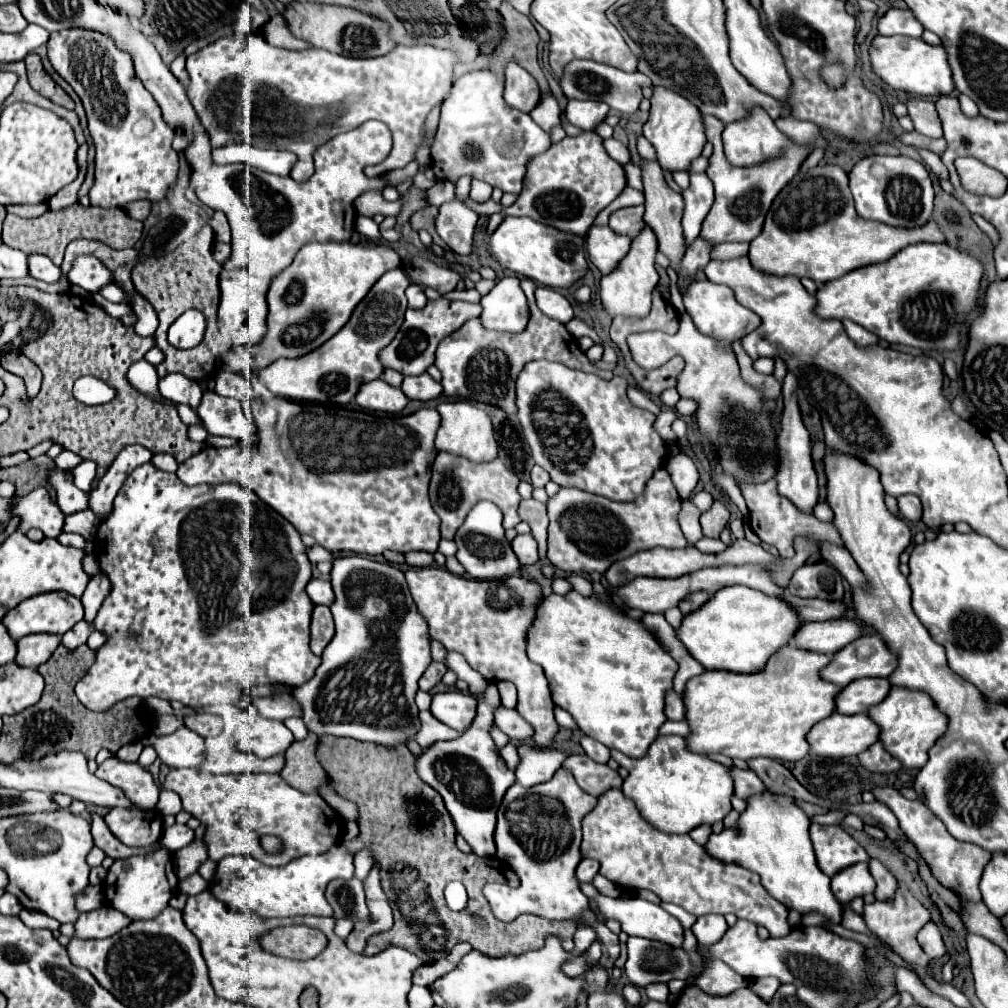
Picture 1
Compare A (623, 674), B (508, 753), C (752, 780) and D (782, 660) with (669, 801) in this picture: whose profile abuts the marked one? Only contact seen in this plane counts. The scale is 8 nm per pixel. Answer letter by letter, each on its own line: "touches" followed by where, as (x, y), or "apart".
A: touches (635, 757)
B: apart
C: touches (732, 780)
D: touches (693, 751)

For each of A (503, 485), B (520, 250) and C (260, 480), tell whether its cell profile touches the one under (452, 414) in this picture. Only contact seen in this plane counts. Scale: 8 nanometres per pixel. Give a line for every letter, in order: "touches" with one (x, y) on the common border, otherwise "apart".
A: touches (466, 457)
B: apart
C: touches (437, 429)

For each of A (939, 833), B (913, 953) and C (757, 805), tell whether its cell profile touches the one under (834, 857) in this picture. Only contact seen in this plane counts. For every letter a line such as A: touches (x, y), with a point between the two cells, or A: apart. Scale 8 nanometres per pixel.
A: apart
B: apart
C: touches (814, 853)

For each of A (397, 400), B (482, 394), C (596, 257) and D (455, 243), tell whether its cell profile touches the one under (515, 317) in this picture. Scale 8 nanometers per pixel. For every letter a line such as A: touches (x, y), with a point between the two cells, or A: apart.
A: apart
B: touches (510, 332)
C: apart
D: apart

